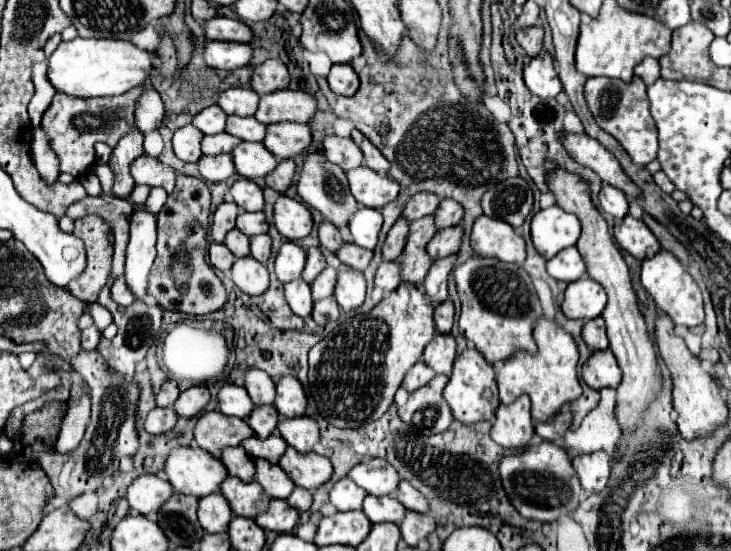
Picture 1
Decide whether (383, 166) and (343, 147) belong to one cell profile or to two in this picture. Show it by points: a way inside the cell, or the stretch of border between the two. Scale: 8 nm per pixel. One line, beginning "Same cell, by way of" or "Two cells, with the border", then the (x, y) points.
Two cells, with the border (351, 137), (353, 139), (353, 142), (357, 144), (357, 146), (361, 149), (361, 152), (363, 153), (364, 165)

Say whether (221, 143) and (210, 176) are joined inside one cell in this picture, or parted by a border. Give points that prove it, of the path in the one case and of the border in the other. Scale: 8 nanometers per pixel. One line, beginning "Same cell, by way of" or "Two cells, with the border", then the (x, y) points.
Two cells, with the border (202, 155), (218, 156), (219, 154), (230, 153)

